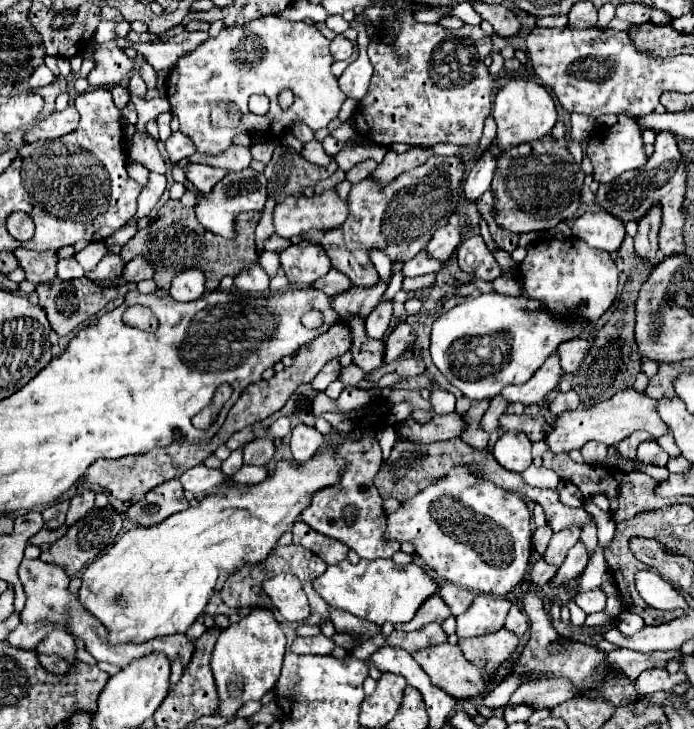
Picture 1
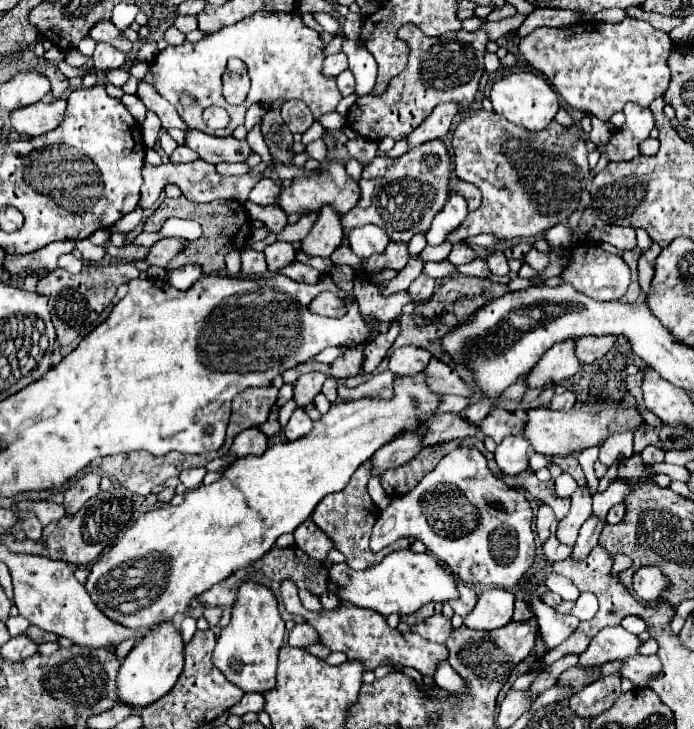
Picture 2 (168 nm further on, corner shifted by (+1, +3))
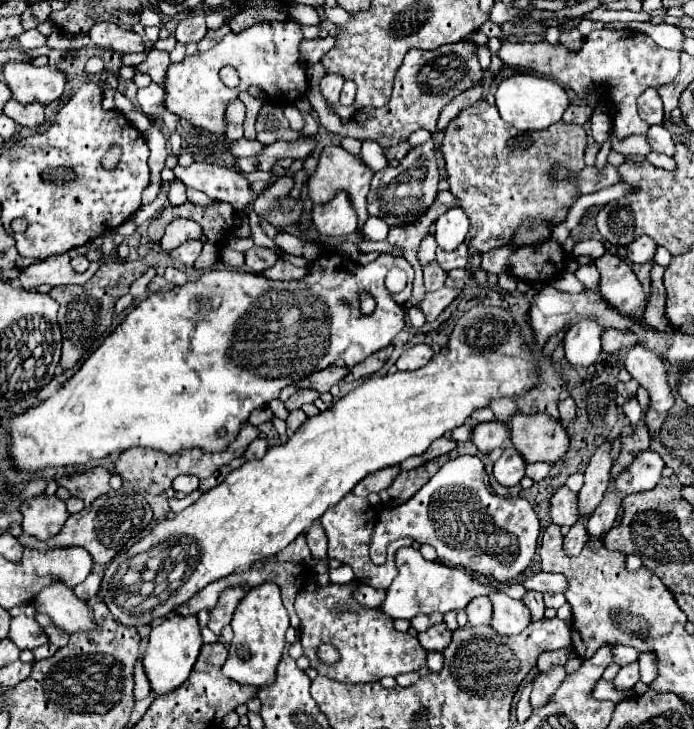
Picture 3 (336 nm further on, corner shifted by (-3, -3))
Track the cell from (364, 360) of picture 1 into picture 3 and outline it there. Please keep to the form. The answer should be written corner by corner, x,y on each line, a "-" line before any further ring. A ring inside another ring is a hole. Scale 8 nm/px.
331,365
331,367
323,369
323,371
317,371
317,373
309,375
307,379
301,379
301,381
297,383
297,387
299,387
299,389
315,389
315,391
319,391
319,393
325,393
325,391
329,391
333,385
337,385
345,375
347,375
347,367
343,369
343,367

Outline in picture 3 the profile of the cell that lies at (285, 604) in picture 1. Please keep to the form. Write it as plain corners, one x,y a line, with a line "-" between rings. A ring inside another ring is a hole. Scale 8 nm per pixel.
357,581
347,585
329,583
325,587
317,587
317,591
299,591
295,599
295,609
301,619
301,645
305,657
311,661
311,667
333,681
341,683
373,683
385,675
397,677
401,673
417,671
425,665
427,651
421,647
419,639
401,633
393,627
393,619
383,615
379,609
363,607
353,599
355,589
359,587
-
321,643
333,643
341,659
335,665
323,665
317,659
317,647

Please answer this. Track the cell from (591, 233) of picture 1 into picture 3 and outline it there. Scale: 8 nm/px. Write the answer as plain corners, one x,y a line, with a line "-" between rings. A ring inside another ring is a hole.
639,237
627,245
627,259
631,263
649,263
655,257
657,243
651,237

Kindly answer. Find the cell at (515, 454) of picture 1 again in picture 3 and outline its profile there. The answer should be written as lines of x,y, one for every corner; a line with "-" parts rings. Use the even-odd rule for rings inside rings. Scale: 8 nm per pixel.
507,447
503,451
503,455
495,461
493,475
495,475
497,483
503,485
503,487
519,485
519,481
525,477
525,461
523,461
523,457
517,455
517,451
513,451
513,447

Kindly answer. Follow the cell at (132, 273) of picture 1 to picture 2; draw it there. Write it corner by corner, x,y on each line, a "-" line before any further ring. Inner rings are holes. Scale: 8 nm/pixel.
177,237
157,241
157,243
151,247
151,251
147,253
145,263
147,263
147,265
155,265
155,267
167,267
167,263
183,249
183,241
185,241
185,239
177,239

